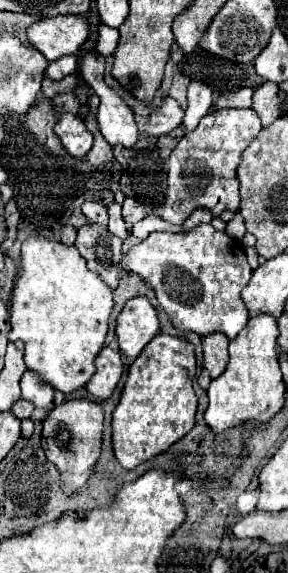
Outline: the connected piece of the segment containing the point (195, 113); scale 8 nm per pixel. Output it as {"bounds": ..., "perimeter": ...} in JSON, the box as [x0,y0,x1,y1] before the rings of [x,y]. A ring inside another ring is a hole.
{"bounds":[183,82,213,132],"perimeter":[[[191,82],[189,92],[187,92],[187,100],[189,100],[189,106],[185,110],[183,128],[185,128],[185,132],[191,132],[199,124],[199,120],[209,112],[209,108],[213,104],[211,88],[201,82]]]}

